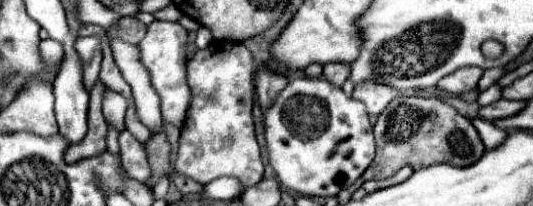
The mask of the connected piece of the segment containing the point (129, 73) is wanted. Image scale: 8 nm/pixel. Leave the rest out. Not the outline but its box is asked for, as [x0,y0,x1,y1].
[109,36,163,130]

